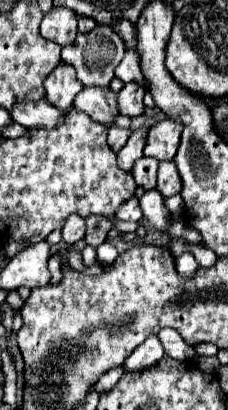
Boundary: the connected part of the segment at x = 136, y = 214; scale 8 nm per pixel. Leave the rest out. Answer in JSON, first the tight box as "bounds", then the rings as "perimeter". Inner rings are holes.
{"bounds":[115,197,142,221],"perimeter":[[[136,197],[129,199],[125,205],[121,205],[121,209],[117,209],[117,215],[115,215],[115,219],[121,219],[121,221],[139,221],[142,217],[139,199]]]}

